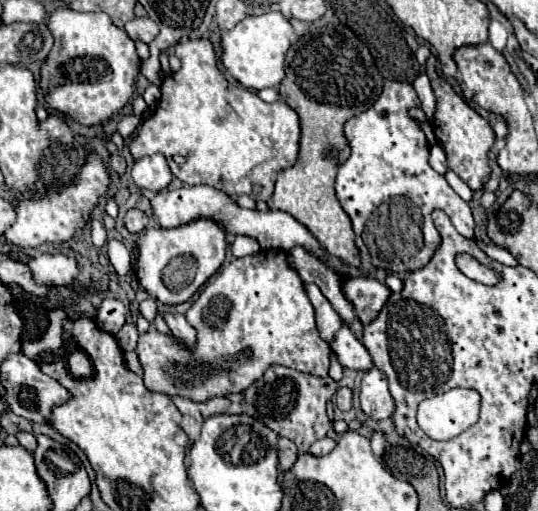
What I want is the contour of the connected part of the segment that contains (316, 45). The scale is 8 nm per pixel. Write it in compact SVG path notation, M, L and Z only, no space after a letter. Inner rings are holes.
M328 23L324 27L316 27L308 33L304 33L302 37L298 37L286 55L286 79L280 85L280 97L300 115L302 139L300 139L298 161L294 167L280 171L274 195L268 199L268 207L290 213L296 221L300 221L316 237L316 241L322 245L322 249L326 249L326 253L338 257L348 267L360 265L360 253L358 247L354 245L354 231L352 231L350 217L340 207L340 203L334 195L336 171L338 171L340 163L344 163L346 157L350 157L350 145L348 145L342 129L350 117L354 117L374 105L374 101L382 93L382 85L384 85L382 75L378 73L378 67L374 65L374 59L372 59L368 47L356 37L356 33L348 25Z

